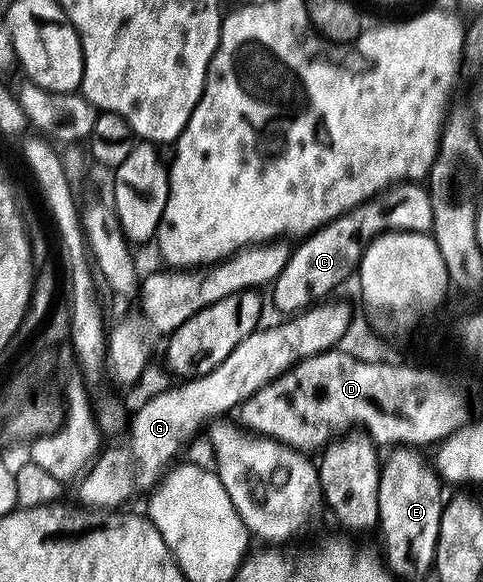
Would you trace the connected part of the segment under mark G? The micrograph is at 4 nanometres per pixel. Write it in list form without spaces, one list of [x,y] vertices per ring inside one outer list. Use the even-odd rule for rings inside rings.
[[[319,301],[287,318],[290,319],[287,323],[278,323],[275,327],[263,326],[253,331],[248,337],[244,337],[244,341],[240,341],[240,345],[236,345],[236,349],[232,349],[232,353],[228,353],[228,357],[224,357],[224,361],[220,361],[220,365],[216,365],[216,369],[212,369],[212,373],[204,373],[198,379],[179,382],[177,384],[179,387],[170,387],[167,391],[152,396],[129,420],[124,431],[126,440],[116,444],[115,447],[108,449],[106,447],[90,463],[85,474],[77,480],[79,499],[77,502],[86,509],[118,509],[123,506],[121,503],[126,503],[137,495],[145,496],[147,492],[157,487],[158,480],[179,458],[177,455],[181,453],[182,446],[198,430],[202,431],[211,421],[225,416],[227,414],[225,411],[233,412],[248,396],[255,395],[261,387],[283,375],[289,367],[295,367],[300,361],[319,355],[322,351],[337,348],[340,337],[344,337],[344,329],[348,329],[352,312],[346,303],[334,303],[331,307],[328,304],[329,302]]]

